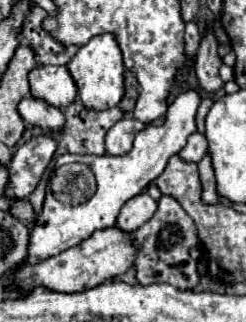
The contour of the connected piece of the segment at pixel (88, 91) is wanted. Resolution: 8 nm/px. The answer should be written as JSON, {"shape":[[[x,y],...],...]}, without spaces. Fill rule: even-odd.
{"shape":[[[111,33],[93,37],[87,45],[83,45],[75,57],[67,63],[67,69],[71,77],[75,79],[75,85],[79,89],[79,97],[83,105],[89,109],[109,109],[119,105],[123,97],[123,81],[125,81],[125,65],[121,57],[121,49],[117,45],[117,39]]]}

